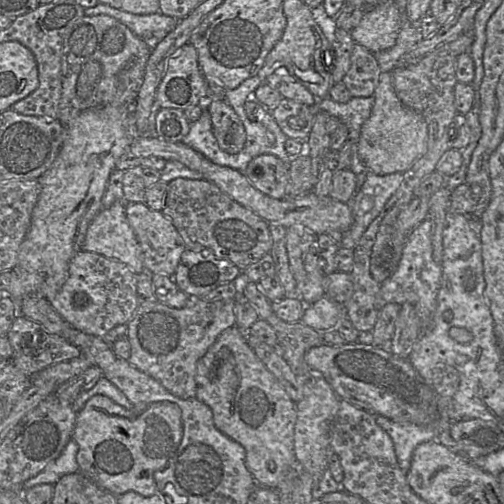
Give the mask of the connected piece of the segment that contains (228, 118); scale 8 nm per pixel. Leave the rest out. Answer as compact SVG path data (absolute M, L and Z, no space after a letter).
M205 100L203 108L207 108L212 120L213 134L219 147L229 153L239 153L246 142L243 123L226 100Z

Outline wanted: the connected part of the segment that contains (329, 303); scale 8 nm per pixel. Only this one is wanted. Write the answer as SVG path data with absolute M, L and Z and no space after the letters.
M323 296L305 307L300 322L319 332L325 332L333 330L341 316L347 317L344 305Z

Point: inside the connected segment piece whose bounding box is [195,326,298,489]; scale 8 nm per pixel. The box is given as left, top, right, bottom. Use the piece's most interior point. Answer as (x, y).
(249, 405)

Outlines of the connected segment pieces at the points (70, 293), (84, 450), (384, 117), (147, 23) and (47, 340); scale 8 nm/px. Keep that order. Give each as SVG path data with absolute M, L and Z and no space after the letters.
M79 251L69 264L69 275L61 290L49 301L72 327L104 338L114 327L127 324L138 307L137 277L124 263L101 254Z
M104 395L88 399L77 413L72 439L78 445L76 461L79 471L116 496L128 491L137 492L145 497L157 493L154 473L163 469L183 437L181 409L174 403L163 401L126 409Z
M382 72L374 92L370 117L363 123L358 141L358 154L373 173L384 176L404 173L427 151L428 127L423 116L399 100L392 84L392 72Z
M98 3L91 8L85 8L87 16L109 15L126 25L134 34L143 38L149 47L154 47L179 23L179 19L162 14L160 11L149 15L133 14L116 9L107 4Z
M17 315L7 338L13 350L12 363L29 377L53 364L82 355L78 347L49 334L40 324L23 315Z

